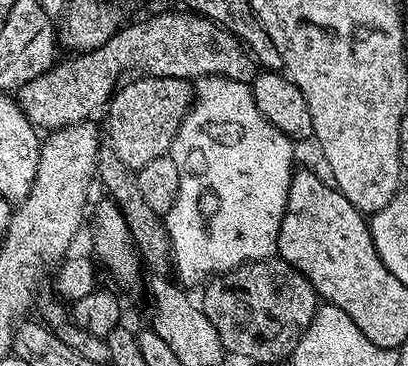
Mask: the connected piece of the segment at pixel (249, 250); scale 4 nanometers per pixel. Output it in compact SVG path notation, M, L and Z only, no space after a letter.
M199 78L193 83L192 94L196 101L191 105L186 118L182 121L182 127L176 132L169 152L170 159L176 164L176 172L180 172L180 192L176 192L176 204L172 204L172 208L164 215L166 231L170 237L172 270L175 275L178 273L177 281L186 288L198 285L201 287L207 280L215 276L225 276L246 262L264 262L268 258L275 257L280 236L280 224L284 220L284 212L288 204L290 182L294 179L296 169L296 163L294 163L295 143L287 134L280 132L280 128L276 128L271 122L264 120L260 108L256 108L256 100L247 83L237 82L231 78Z

